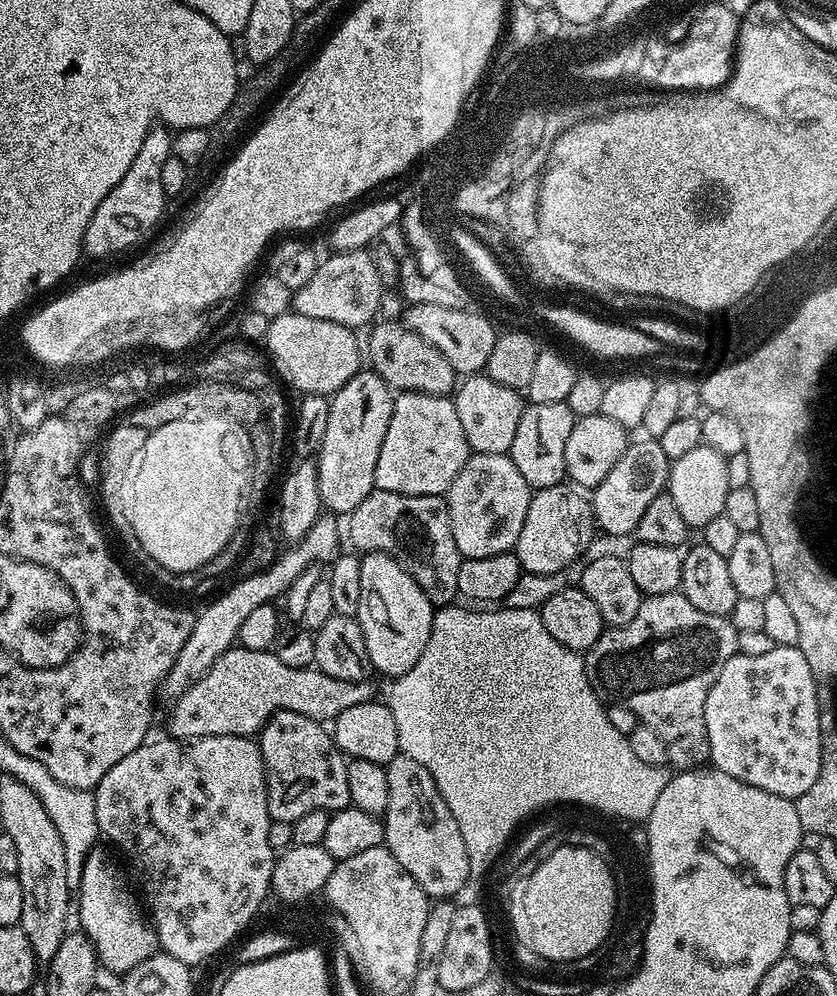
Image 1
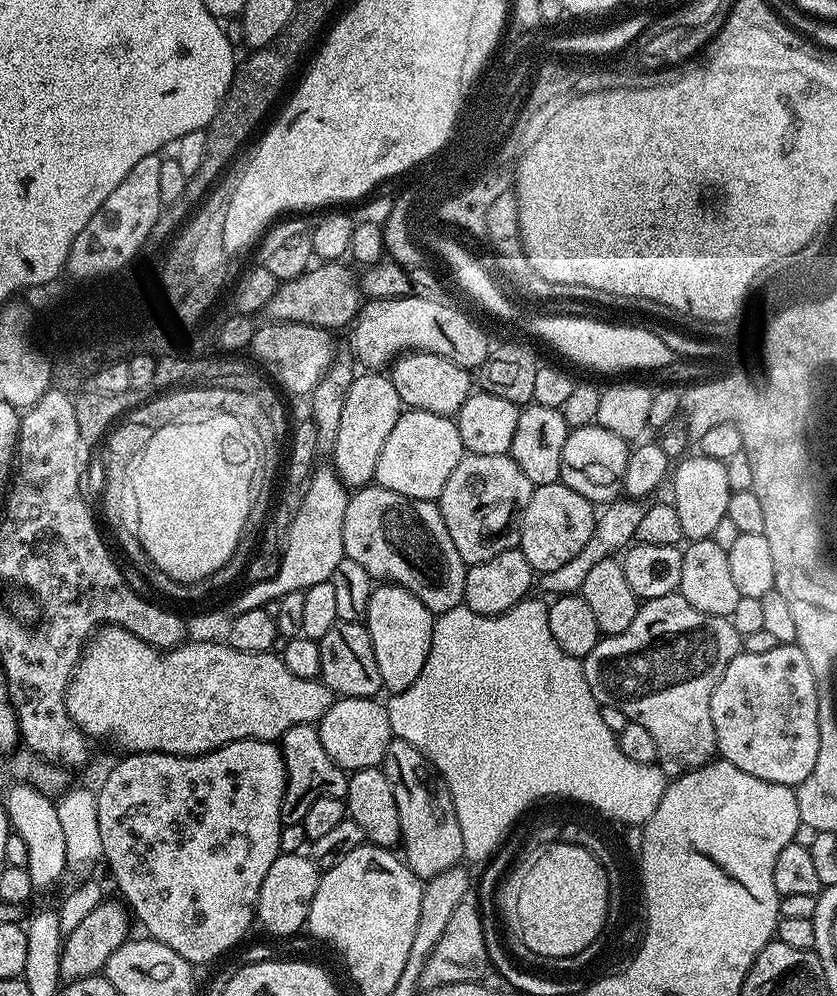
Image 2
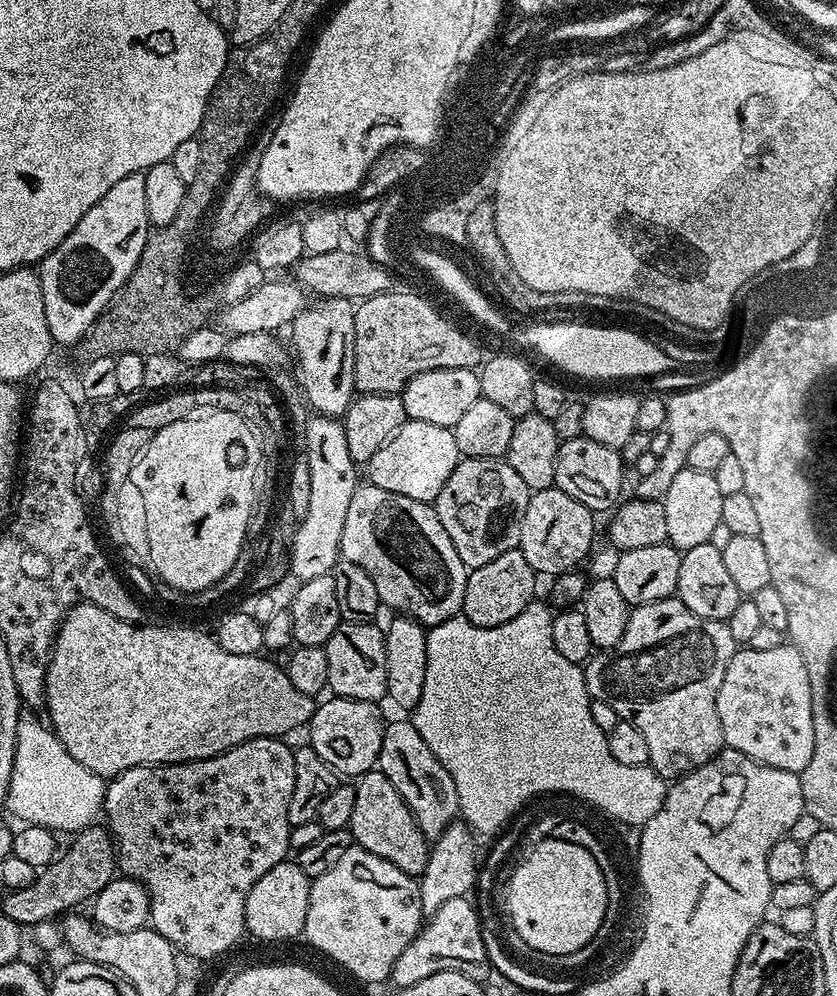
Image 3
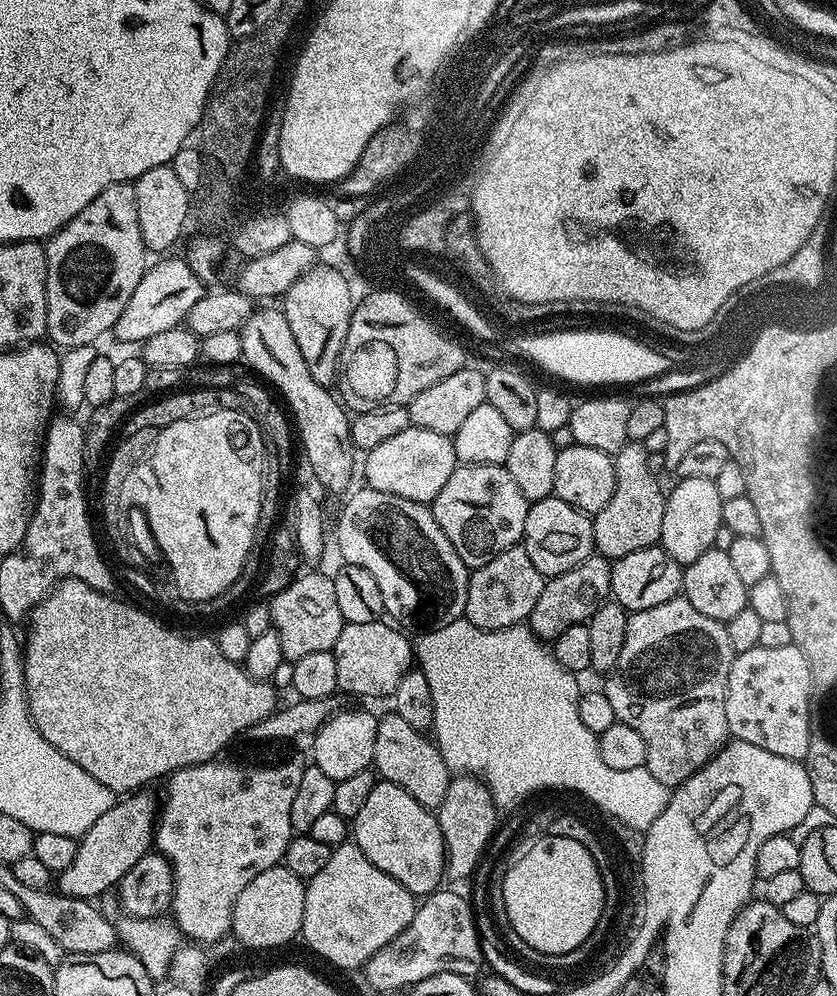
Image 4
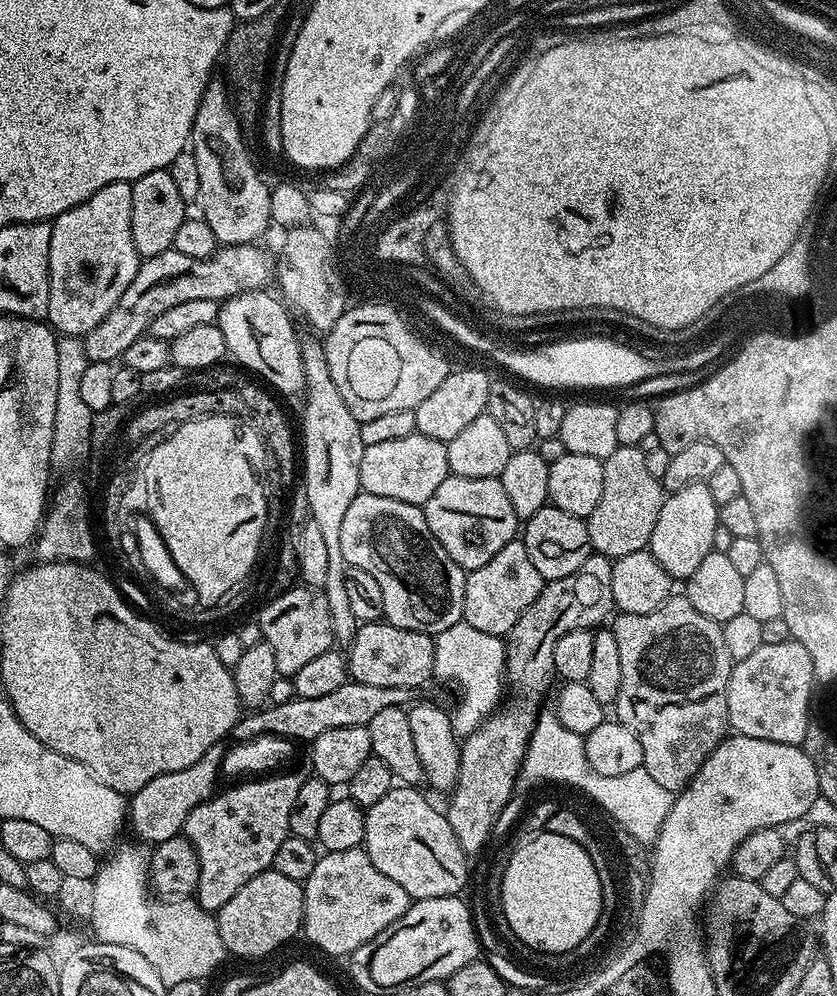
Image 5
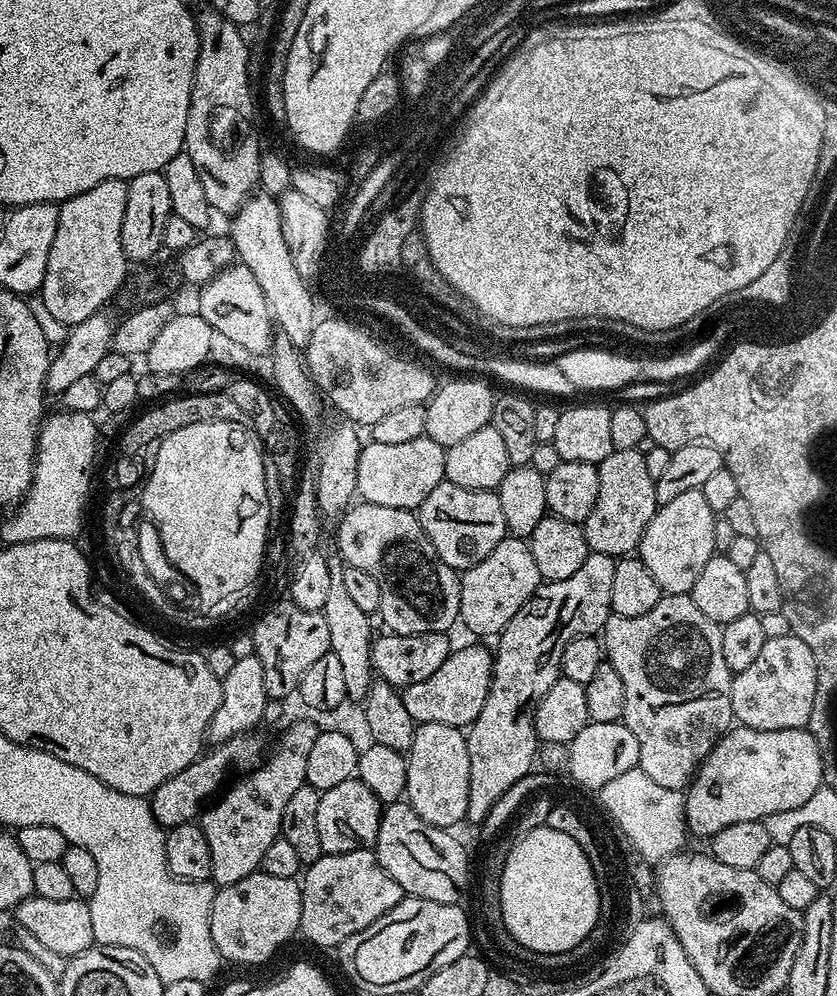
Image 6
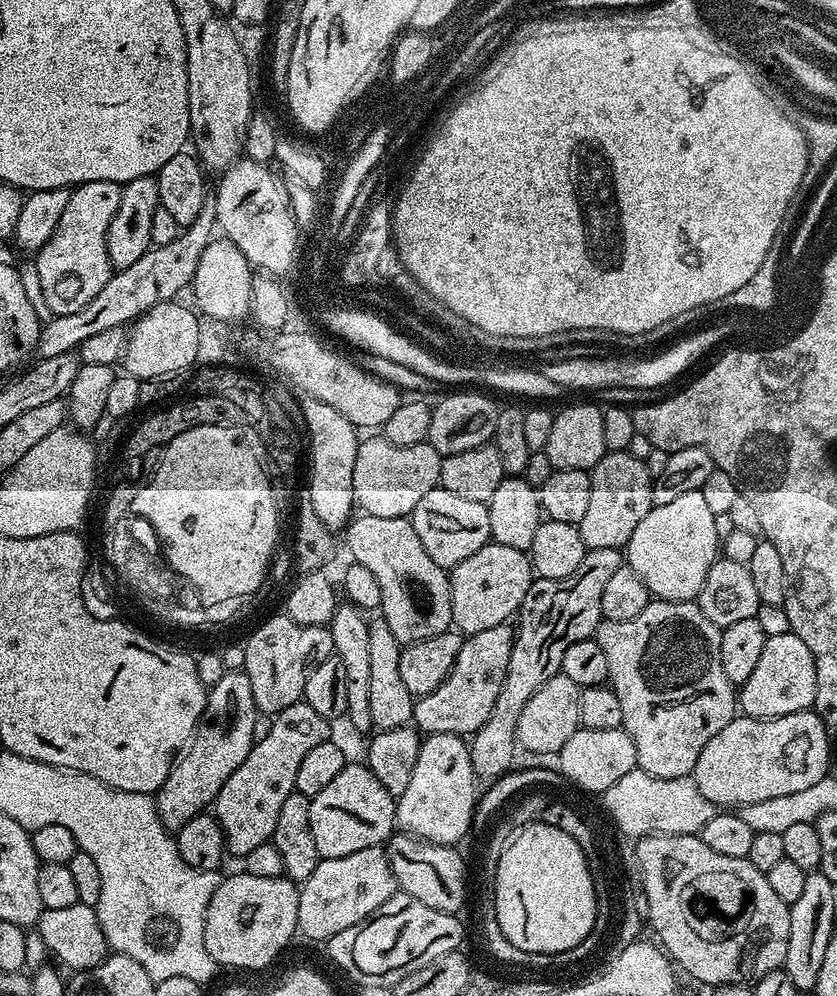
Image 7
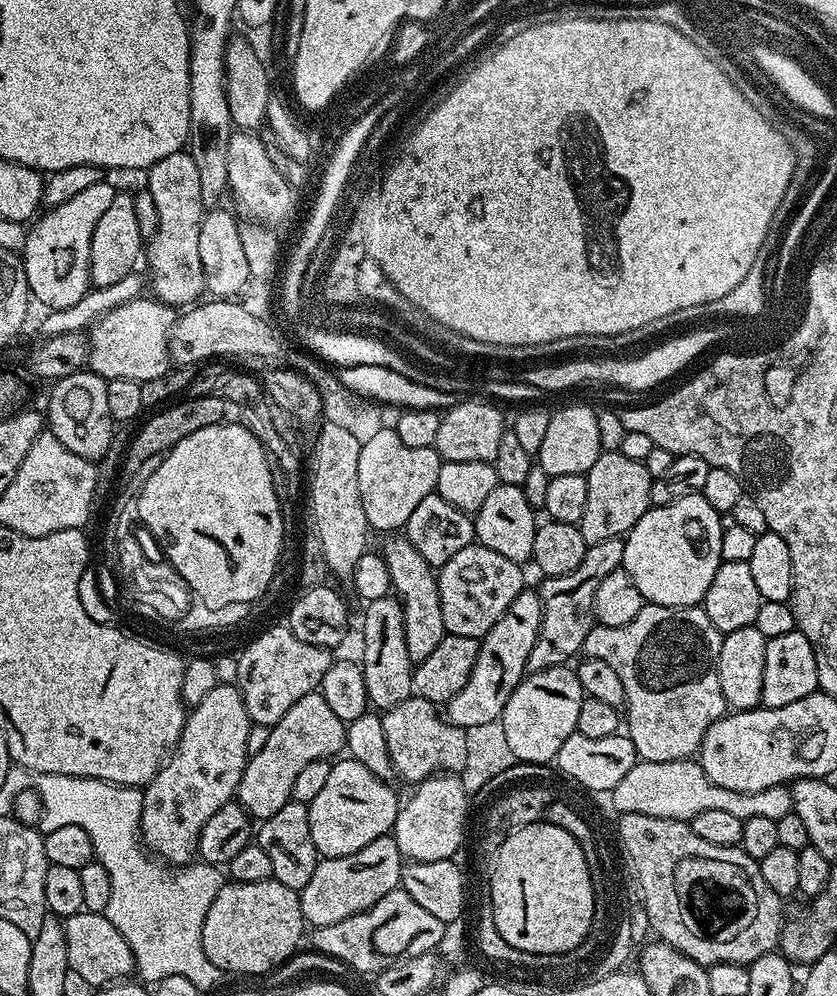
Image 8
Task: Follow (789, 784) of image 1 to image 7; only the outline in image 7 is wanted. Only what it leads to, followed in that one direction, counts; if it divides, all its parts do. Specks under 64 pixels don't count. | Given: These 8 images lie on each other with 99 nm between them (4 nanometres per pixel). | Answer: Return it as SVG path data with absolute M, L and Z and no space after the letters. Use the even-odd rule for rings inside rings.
M792 631L769 636L750 678L738 688L738 708L743 715L759 720L782 718L786 714L807 712L816 703L816 667L810 646Z

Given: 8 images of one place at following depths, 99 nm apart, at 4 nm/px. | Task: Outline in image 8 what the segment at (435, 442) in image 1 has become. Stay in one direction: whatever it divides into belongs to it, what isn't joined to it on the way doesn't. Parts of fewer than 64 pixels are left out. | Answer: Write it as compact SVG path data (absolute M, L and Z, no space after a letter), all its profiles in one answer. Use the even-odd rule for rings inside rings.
M381 426L370 442L360 445L358 490L362 494L362 510L366 510L366 522L369 529L376 531L377 528L380 532L388 532L384 534L395 533L392 532L395 528L403 529L407 525L410 514L414 514L418 502L422 502L422 498L435 493L441 463L442 461L435 448L414 450L410 446L406 446L402 442L402 438L398 438L395 427L392 426Z

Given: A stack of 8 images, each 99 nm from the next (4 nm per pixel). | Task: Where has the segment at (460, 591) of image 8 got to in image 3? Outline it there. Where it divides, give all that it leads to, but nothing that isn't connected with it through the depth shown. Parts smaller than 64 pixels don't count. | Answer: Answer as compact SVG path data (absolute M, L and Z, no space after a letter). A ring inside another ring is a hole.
M519 548L498 554L494 562L486 562L486 566L478 566L469 571L462 609L464 619L479 628L493 628L510 622L510 618L518 618L518 614L522 614L522 610L533 603L536 580L538 573L530 566L530 562L526 562Z

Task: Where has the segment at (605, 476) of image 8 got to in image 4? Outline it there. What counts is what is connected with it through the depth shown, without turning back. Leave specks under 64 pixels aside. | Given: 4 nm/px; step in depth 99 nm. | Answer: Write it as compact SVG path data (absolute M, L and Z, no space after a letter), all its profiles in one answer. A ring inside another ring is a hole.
M629 442L612 456L614 494L610 494L610 502L592 516L595 551L609 562L634 554L634 550L657 547L660 543L662 518L666 514L666 492L660 489L658 476L649 469L647 454L640 442Z

